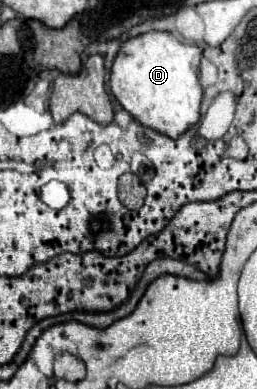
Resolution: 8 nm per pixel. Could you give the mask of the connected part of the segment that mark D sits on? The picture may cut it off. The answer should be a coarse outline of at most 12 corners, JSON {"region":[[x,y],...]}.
{"region":[[129,38],[109,86],[143,126],[199,122],[201,48]]}

